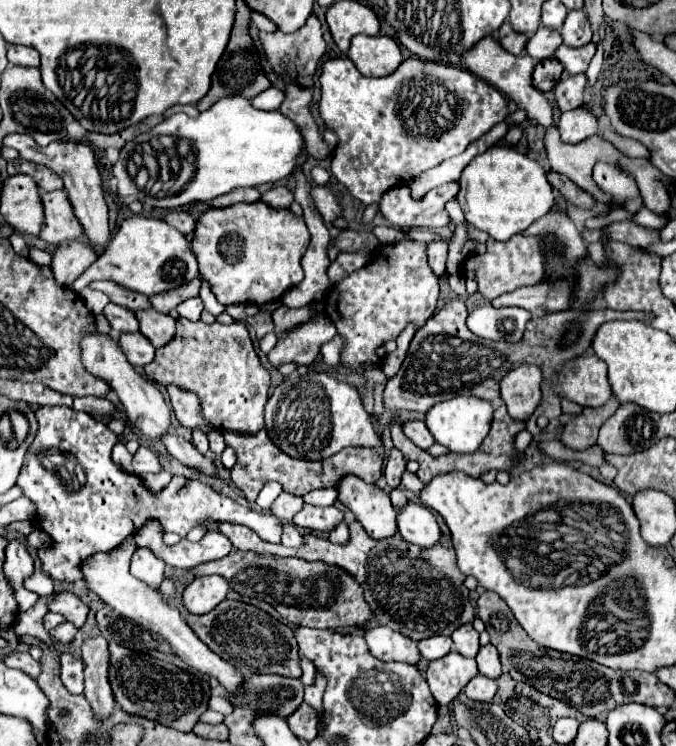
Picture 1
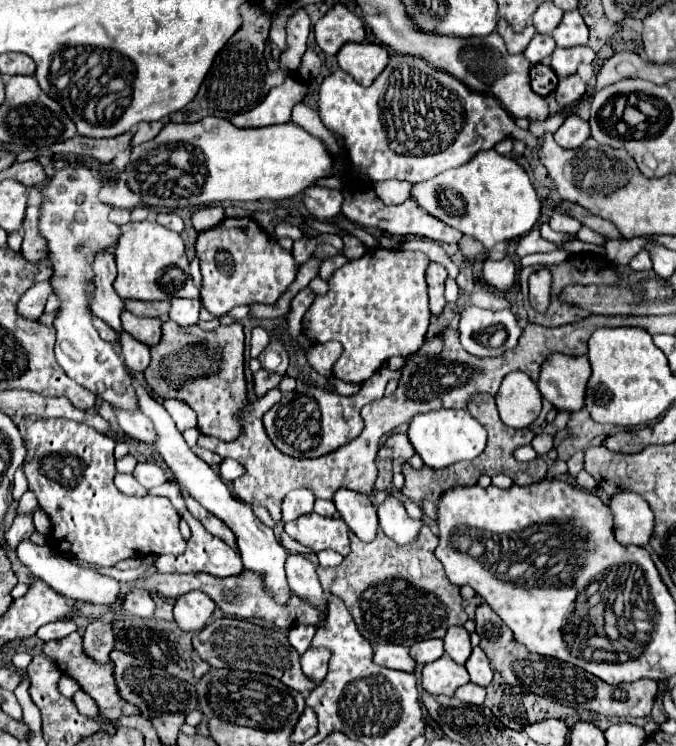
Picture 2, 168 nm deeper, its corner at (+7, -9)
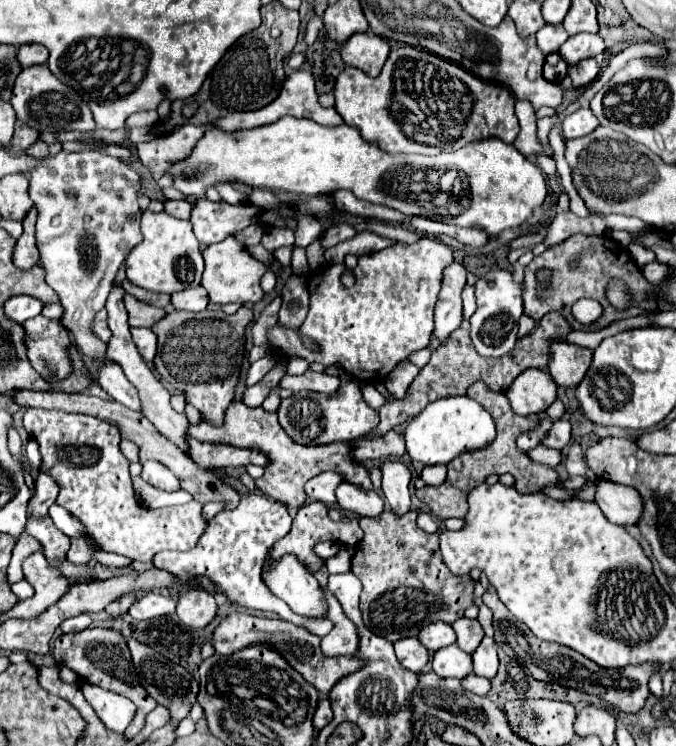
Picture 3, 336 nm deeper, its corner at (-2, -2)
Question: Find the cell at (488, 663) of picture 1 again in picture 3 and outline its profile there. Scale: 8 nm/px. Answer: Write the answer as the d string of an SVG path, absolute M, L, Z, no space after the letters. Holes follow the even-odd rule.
M483 637L481 645L477 647L477 651L473 653L473 665L475 665L475 673L487 679L493 679L499 667L499 659L497 659L497 651L495 651L495 643L491 637Z

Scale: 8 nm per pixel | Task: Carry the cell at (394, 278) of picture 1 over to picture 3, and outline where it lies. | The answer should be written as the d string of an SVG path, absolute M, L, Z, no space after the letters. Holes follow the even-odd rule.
M421 237L421 241L415 245L391 245L377 253L361 255L357 267L353 269L353 275L355 275L353 287L343 287L341 283L341 275L347 269L343 263L327 265L311 273L307 279L307 287L311 295L307 319L299 327L299 331L289 331L281 325L275 325L269 331L273 353L281 359L299 355L309 363L317 361L323 365L339 365L359 381L371 381L371 383L383 381L393 371L393 367L399 361L403 361L411 351L429 347L429 341L433 335L433 309L439 295L441 273L451 261L453 261L451 247L447 247L441 241ZM301 335L309 337L317 345L317 349L305 347Z

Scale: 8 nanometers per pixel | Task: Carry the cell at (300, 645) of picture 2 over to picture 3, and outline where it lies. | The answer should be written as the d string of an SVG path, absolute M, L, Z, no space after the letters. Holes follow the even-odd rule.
M253 493L251 497L243 497L241 505L233 511L221 511L217 513L205 527L203 535L199 537L197 545L187 551L161 551L153 557L153 565L159 569L167 569L179 579L187 581L195 575L207 575L211 581L215 581L219 593L223 593L229 601L235 601L249 609L259 611L275 611L281 619L291 621L295 625L305 627L309 633L317 637L325 637L331 631L329 619L313 619L313 617L301 617L293 613L281 599L277 599L267 585L261 579L261 567L267 551L273 547L273 543L281 537L285 537L291 529L291 515L287 513L285 505L273 501L271 497Z

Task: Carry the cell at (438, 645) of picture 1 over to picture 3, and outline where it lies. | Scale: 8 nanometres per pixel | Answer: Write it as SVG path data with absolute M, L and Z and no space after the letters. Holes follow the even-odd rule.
M433 623L433 625L427 625L425 629L421 629L419 633L419 641L421 645L425 645L431 653L443 649L443 647L449 647L455 643L455 631L451 625L445 625L445 623Z

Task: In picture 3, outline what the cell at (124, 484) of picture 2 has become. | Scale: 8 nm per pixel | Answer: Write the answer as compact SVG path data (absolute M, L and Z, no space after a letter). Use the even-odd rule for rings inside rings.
M133 477L133 487L135 487L135 493L139 497L139 501L147 507L163 507L163 505L179 505L179 503L189 503L193 497L179 489L179 491L163 491L163 489L157 489L153 485L149 485L147 481L143 481L141 477Z

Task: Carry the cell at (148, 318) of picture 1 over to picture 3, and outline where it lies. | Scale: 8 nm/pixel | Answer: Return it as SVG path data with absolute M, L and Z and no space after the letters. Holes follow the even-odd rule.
M125 295L125 309L129 313L131 327L153 327L157 321L161 321L165 317L163 309L141 303L131 295Z

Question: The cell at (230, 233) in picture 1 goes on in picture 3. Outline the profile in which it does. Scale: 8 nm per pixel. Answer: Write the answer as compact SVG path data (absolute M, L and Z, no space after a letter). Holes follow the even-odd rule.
M229 235L227 239L209 245L203 251L203 259L205 259L205 271L203 271L203 281L201 285L207 289L209 293L209 301L217 303L217 305L229 305L229 303L257 303L263 299L263 291L259 287L261 277L267 273L267 269L271 269L275 275L279 275L281 271L281 263L275 259L273 263L263 263L263 261L255 261L255 257L249 255L247 247L237 241L233 235Z

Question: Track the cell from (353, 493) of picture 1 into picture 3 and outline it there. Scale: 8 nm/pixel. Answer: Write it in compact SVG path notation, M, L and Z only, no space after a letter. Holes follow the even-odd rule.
M343 481L337 491L337 503L341 509L357 515L357 517L379 517L385 511L383 499L375 491L365 491L353 483Z

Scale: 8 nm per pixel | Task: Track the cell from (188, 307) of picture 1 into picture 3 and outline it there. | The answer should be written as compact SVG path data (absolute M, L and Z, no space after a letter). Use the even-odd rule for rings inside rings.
M193 287L193 289L185 289L185 291L179 291L179 293L173 293L171 295L171 303L173 303L175 309L199 313L199 311L207 309L209 297L207 297L203 287Z

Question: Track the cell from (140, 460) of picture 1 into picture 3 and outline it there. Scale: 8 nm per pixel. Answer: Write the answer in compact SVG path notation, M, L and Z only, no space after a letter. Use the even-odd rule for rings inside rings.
M153 459L142 464L141 477L147 483L151 483L153 487L159 487L165 491L177 491L179 489L177 477L165 465L161 465Z

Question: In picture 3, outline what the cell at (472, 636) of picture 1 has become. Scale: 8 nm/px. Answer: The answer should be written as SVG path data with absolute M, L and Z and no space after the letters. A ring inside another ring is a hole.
M461 617L457 619L453 625L451 625L457 633L457 645L465 651L465 653L473 653L481 639L483 639L483 629L479 625L477 619L467 619L467 617Z

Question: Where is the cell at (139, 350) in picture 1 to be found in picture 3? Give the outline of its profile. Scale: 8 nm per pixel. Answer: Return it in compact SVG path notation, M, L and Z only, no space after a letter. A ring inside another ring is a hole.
M131 329L131 335L141 357L151 363L157 353L157 335L151 329Z

